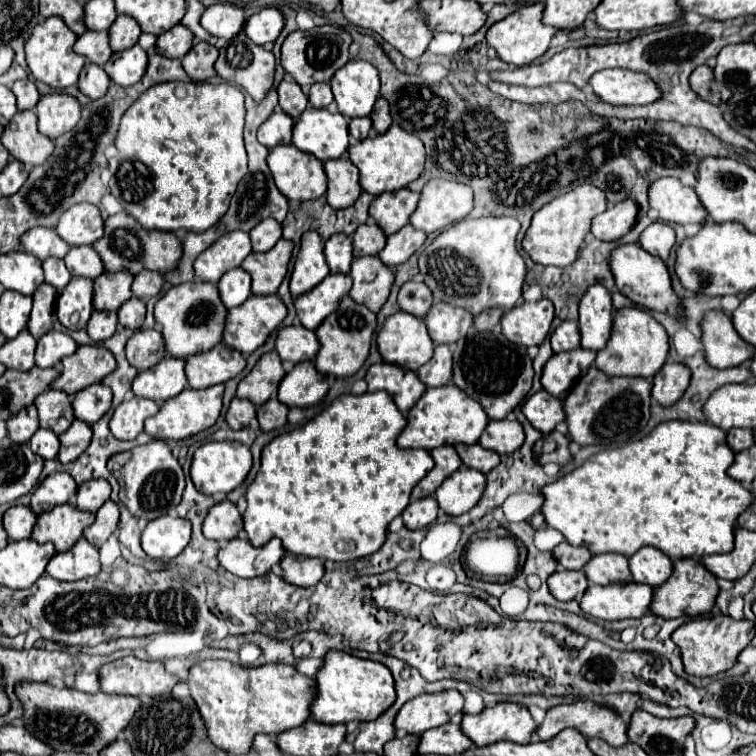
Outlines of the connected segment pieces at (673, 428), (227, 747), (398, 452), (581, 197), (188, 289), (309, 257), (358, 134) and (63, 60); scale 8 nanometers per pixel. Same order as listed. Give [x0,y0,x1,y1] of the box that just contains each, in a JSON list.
[[540,421,754,559],[188,659,316,755],[242,391,434,561],[522,185,606,267],[154,281,228,359],[290,231,330,295],[350,117,372,139],[24,17,86,89]]

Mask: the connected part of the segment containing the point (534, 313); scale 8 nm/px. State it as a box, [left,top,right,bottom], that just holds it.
[500,299,554,345]

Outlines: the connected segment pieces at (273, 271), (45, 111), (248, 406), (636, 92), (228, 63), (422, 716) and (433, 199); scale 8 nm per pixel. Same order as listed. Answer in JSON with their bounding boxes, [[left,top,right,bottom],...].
[[242,239,292,295],[36,93,80,139],[226,397,256,429],[590,69,662,105],[214,31,276,101],[396,689,464,735],[410,179,472,233]]

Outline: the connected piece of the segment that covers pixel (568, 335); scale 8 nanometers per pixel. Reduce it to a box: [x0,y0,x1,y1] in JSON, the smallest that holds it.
[550,321,580,353]

